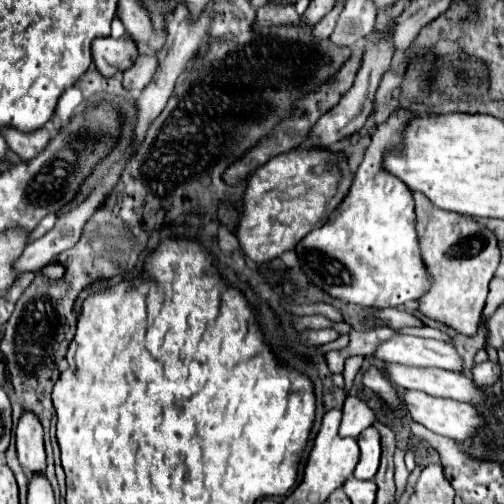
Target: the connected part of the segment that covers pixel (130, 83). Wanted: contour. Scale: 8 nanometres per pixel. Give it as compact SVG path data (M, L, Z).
M138 45L138 59L132 65L132 69L124 71L124 87L126 89L144 89L156 73L158 67L158 59L156 59L154 52L150 51L143 45Z

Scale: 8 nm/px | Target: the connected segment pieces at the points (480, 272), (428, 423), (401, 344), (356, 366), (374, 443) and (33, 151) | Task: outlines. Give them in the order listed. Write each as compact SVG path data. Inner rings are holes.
M416 193L416 233L422 261L430 275L430 289L418 299L418 311L462 335L476 335L488 295L488 283L498 267L500 251L488 227L474 219L434 207L424 195Z
M404 391L402 401L416 423L454 441L472 437L484 425L484 419L468 403L424 395L422 391Z
M394 335L388 341L380 341L374 357L388 363L404 363L414 367L440 367L448 371L460 371L460 357L450 343L436 339L422 339L412 335Z
M356 355L356 357L348 357L345 361L342 374L346 383L346 387L344 387L346 393L352 389L355 376L362 366L362 359L364 359L364 357L358 357L358 355Z
M368 427L366 431L360 433L358 437L358 447L360 447L360 463L354 469L354 477L368 481L374 479L378 465L380 465L380 435L374 427Z
M6 129L4 137L10 143L10 149L18 153L22 161L32 161L34 157L38 157L52 139L52 135L46 129L38 129L34 133L20 133L16 129Z

